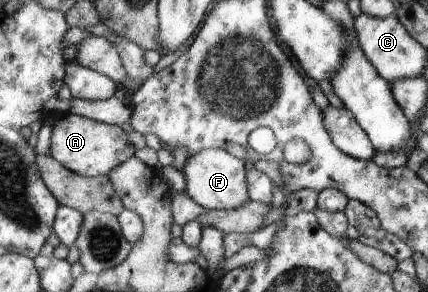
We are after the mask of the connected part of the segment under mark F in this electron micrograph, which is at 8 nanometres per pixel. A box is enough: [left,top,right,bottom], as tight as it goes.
[182,148,249,209]

